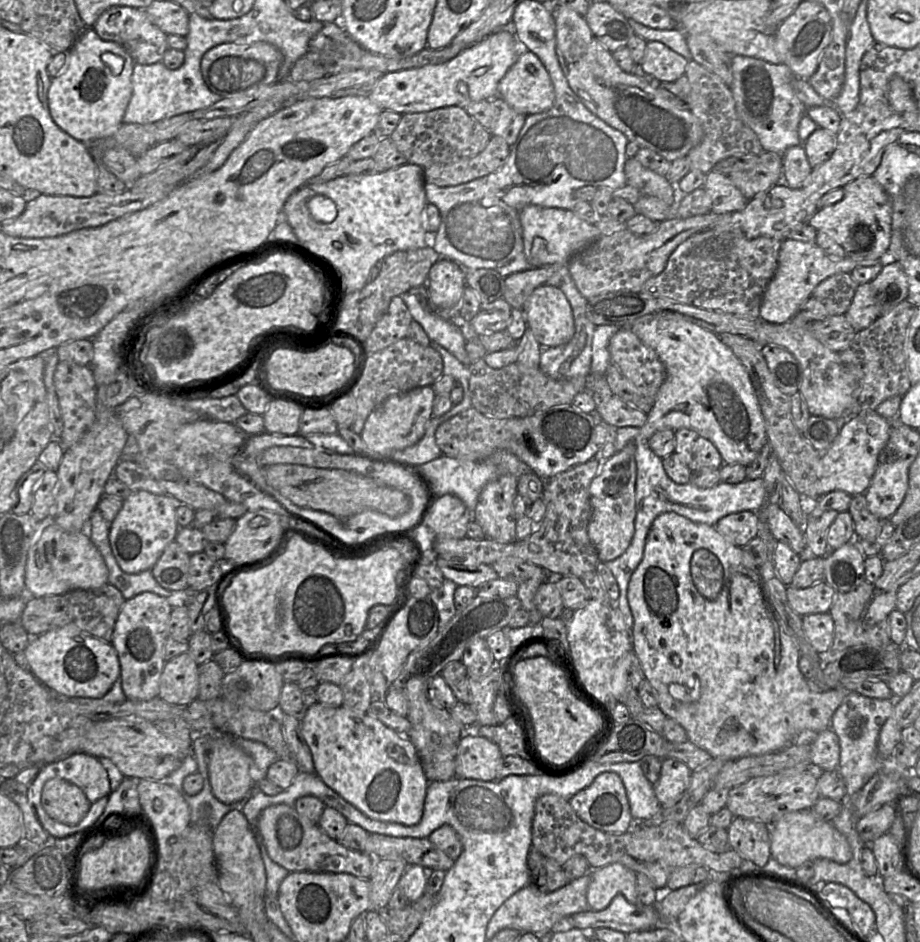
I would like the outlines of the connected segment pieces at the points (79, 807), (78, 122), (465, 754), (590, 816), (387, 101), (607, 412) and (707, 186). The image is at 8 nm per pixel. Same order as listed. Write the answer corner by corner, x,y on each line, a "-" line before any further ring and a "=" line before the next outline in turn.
52,778
43,785
41,806
50,818
76,825
86,816
91,803
76,785
61,778
=
92,27
85,28
68,51
66,69
52,78
48,107
56,125
74,139
91,143
111,135
122,123
132,95
135,62
119,44
102,40
=
474,732
465,733
458,744
455,775
464,779
494,781
502,759
496,743
=
603,772
599,774
590,786
575,794
569,803
583,822
599,831
622,834
634,826
625,787
616,773
=
511,25
488,35
445,63
384,73
368,97
382,110
393,110
400,114
454,105
464,108
472,102
491,100
497,96
499,82
526,51
525,45
513,34
=
615,395
600,401
597,404
596,413
600,420
616,429
627,426
641,428
648,418
648,414
625,403
=
715,171
705,175
703,188
711,200
711,211
723,215
742,210
748,200
730,177

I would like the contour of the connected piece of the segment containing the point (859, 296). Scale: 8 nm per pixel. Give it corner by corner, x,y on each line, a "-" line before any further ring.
870,283
858,285
846,317
856,332
869,327
880,315

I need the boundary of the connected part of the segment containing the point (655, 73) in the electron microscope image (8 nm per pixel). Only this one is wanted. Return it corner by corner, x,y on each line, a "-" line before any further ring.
659,41
647,43
642,68
660,82
673,82
685,75
689,61

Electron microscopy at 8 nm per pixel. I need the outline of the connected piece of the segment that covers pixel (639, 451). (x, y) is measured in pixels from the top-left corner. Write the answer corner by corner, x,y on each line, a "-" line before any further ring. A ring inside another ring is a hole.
648,442
638,443
635,452
637,467
635,486
635,531
630,545
618,558
605,562
613,573
619,586
619,599
617,609
622,614
625,625
631,631
633,616
627,599
627,590
631,575
640,564
647,535
656,517
666,512
675,512
689,520
715,526
722,517
741,511
758,512
765,503
765,484
763,478
754,480
745,479
738,484
718,483
711,488
698,488
693,484
677,484
672,481
665,472
662,459
649,447

